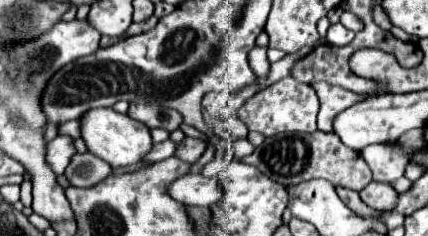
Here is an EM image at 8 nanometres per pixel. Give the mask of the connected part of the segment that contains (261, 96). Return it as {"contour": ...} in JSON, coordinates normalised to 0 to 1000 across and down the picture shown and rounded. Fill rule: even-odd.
{"contour":[[[668,322],[636,364],[598,390],[561,466],[556,500],[579,534],[579,551],[598,551],[617,576],[640,576],[654,559],[734,559],[738,551],[738,483],[743,483],[743,407],[724,356],[706,356],[682,322]]]}

